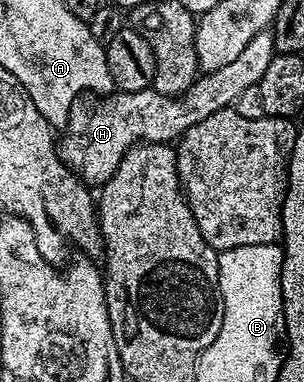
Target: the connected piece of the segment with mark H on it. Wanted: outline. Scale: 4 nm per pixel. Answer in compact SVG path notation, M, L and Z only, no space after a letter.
M264 30L253 34L253 39L249 41L249 46L241 50L241 54L234 62L229 62L221 66L221 70L200 75L187 88L181 96L166 96L156 92L154 88L146 88L140 92L121 92L104 95L96 102L92 108L87 108L87 100L80 98L71 107L71 118L67 121L67 127L58 141L59 159L67 163L68 168L88 186L102 186L106 180L113 178L117 166L123 161L123 156L131 148L140 142L158 142L160 144L171 144L178 141L184 132L189 130L189 126L197 126L201 122L222 108L232 107L237 98L237 94L247 90L249 86L259 85L261 78L265 74L265 69L269 62L277 55L275 43L270 31Z

